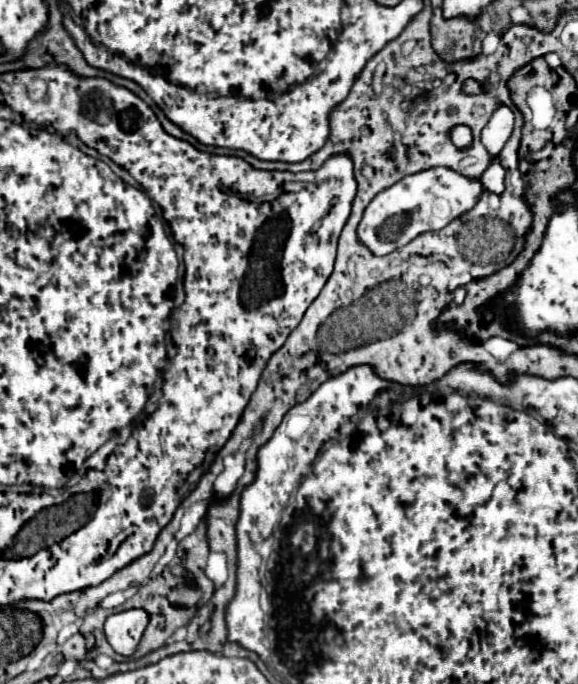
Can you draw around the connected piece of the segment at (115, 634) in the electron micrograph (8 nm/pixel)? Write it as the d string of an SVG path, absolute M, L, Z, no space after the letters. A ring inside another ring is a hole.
M127 609L127 611L121 611L121 613L115 613L115 615L107 617L105 635L107 635L111 647L119 655L129 657L135 651L147 623L149 623L147 611Z

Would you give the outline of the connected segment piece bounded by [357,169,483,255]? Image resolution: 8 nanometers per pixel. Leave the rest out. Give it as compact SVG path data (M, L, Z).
M427 169L407 175L381 191L369 203L359 223L357 235L375 255L387 255L407 245L421 233L443 229L453 219L475 207L481 193L483 185L479 179L469 179L453 169Z

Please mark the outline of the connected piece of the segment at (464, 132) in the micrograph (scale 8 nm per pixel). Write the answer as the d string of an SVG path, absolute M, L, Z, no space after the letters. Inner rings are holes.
M459 125L459 127L453 131L453 141L455 141L455 145L459 145L459 147L471 145L471 131L469 131L465 125Z

